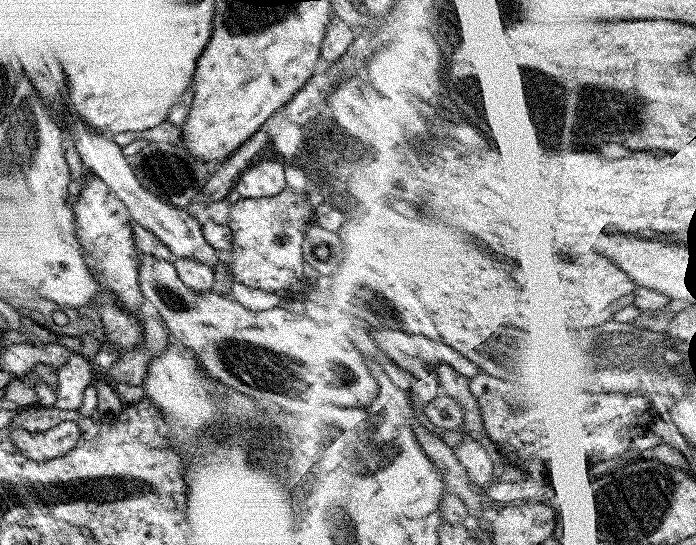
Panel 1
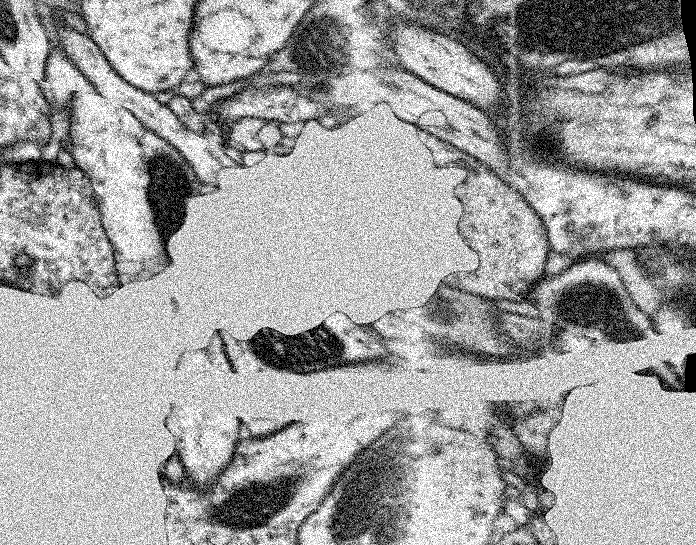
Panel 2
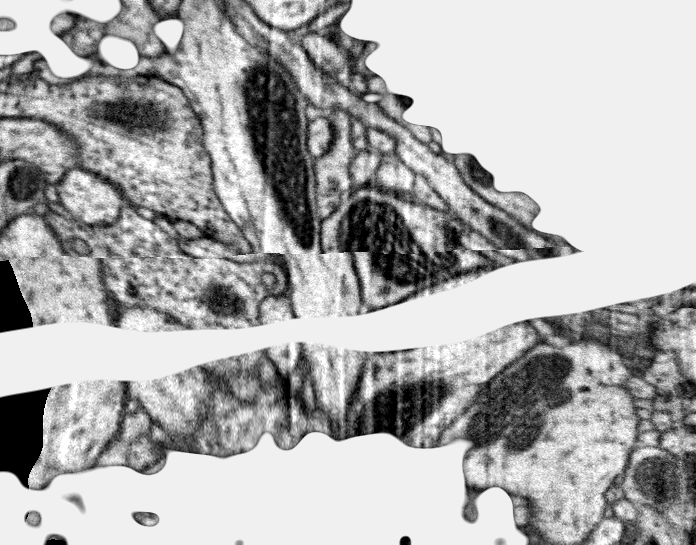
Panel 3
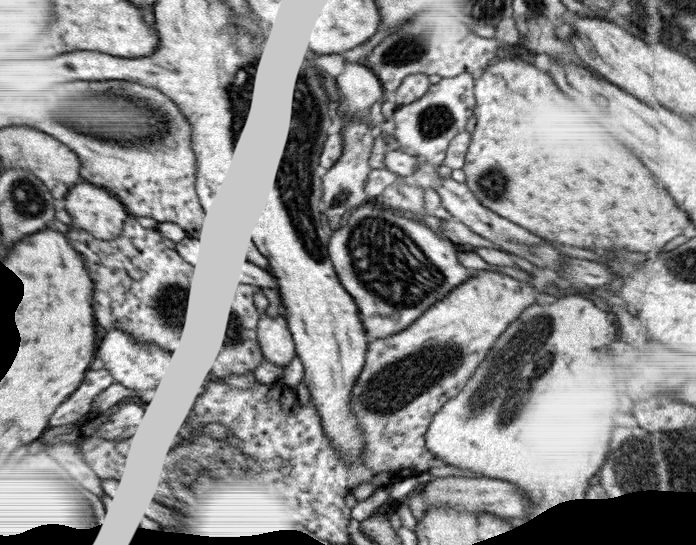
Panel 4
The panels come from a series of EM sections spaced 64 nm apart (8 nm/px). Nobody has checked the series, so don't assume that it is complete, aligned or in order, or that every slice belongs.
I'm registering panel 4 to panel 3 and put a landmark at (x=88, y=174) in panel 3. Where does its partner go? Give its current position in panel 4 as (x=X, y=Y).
(x=85, y=187)

